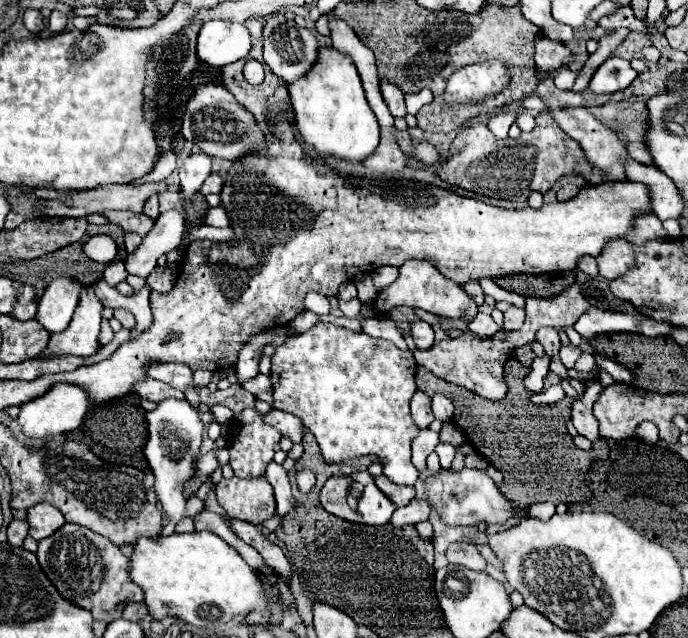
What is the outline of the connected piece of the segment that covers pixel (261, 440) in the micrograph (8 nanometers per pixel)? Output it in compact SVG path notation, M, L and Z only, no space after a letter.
M244 409L238 419L238 431L230 445L228 465L236 477L264 477L266 467L274 459L274 445L280 441L280 431L264 423L256 409Z

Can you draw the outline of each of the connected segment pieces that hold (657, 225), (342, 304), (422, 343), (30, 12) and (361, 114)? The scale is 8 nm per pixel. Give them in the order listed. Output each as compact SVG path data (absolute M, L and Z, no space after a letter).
M644 215L644 219L636 219L636 231L628 235L628 241L634 245L646 245L648 241L668 241L666 229L662 227L662 221L656 215Z
M354 297L354 299L350 301L343 301L339 298L338 307L340 307L340 311L346 315L346 317L360 317L360 309L362 309L362 301L358 299L358 297Z
M416 321L410 325L412 327L412 337L414 337L414 343L418 349L430 349L434 345L434 331L428 323L424 321Z
M26 9L22 19L24 19L24 25L30 33L40 33L44 29L44 25L42 25L44 19L42 19L42 13L38 9Z
M320 49L320 63L312 73L288 87L296 127L308 147L322 157L338 157L358 165L370 157L380 143L380 125L372 113L358 71L350 57L336 49Z

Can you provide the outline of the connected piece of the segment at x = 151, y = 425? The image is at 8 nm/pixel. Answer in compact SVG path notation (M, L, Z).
M164 399L164 403L158 403L158 407L146 415L148 419L148 431L150 439L144 447L144 455L152 467L152 473L156 477L156 495L162 503L162 509L166 517L178 525L186 517L186 499L180 491L180 483L194 473L194 457L202 443L202 421L194 407L190 407L188 401L178 399Z

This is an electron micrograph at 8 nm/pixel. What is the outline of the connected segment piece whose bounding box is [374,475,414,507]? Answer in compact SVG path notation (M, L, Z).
M380 475L374 479L376 487L396 505L396 507L404 507L414 499L414 487L396 487L386 475Z

